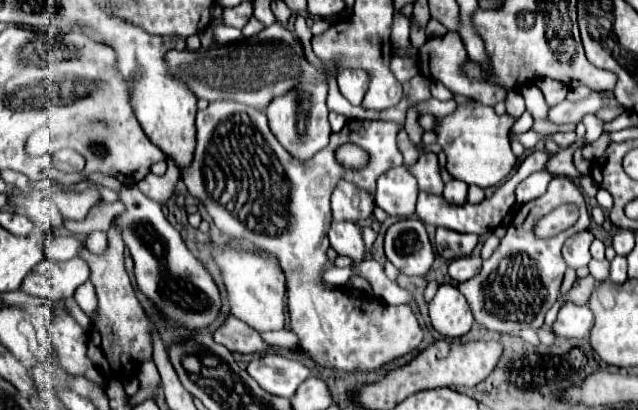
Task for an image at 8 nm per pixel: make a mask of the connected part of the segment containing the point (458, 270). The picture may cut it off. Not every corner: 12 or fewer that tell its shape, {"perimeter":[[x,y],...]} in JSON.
{"perimeter":[[478,254],[452,260],[450,278],[466,282],[482,268]]}

